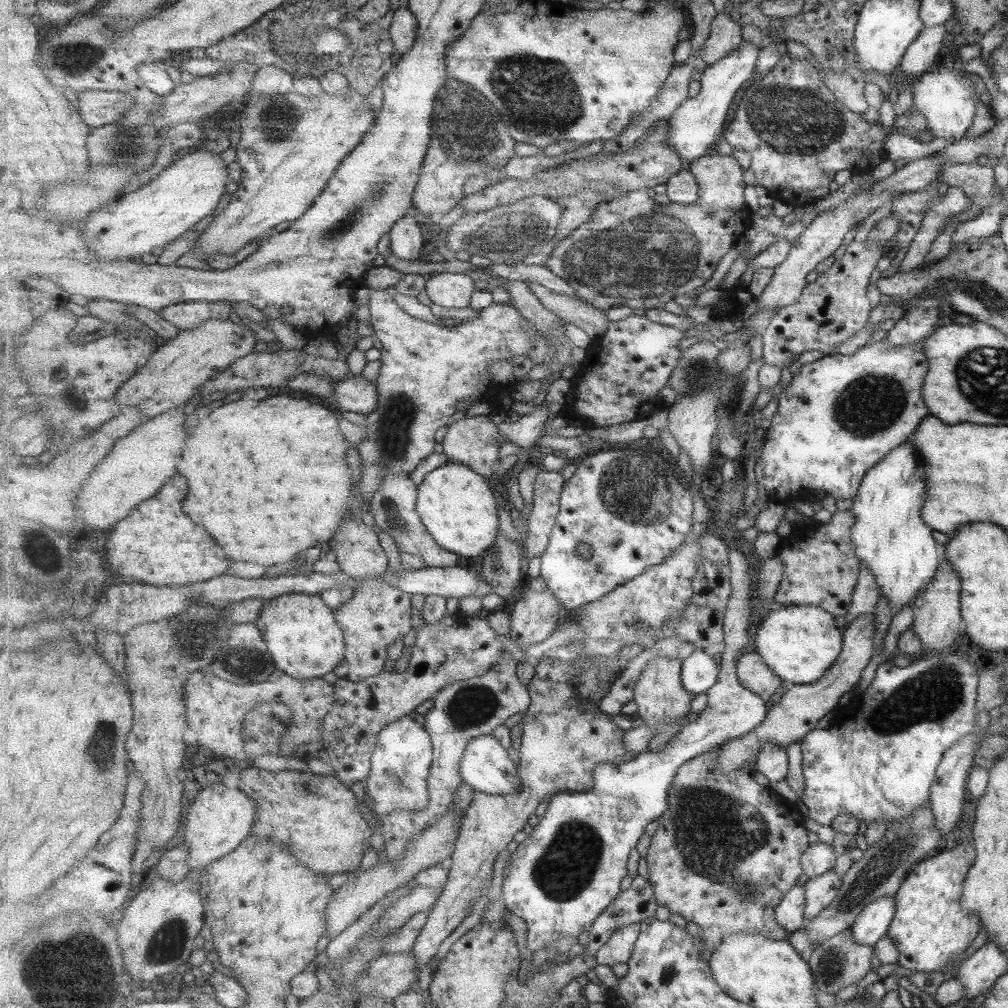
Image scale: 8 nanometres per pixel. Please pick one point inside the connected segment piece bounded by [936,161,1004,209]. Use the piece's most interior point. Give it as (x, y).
(977, 182)

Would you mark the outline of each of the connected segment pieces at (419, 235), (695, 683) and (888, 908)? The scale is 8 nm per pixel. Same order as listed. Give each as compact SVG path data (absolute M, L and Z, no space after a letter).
M412 211L395 223L389 235L391 252L405 260L419 260L422 256L421 250L428 239L424 226L417 223Z
M697 649L682 666L684 687L693 695L707 693L718 683L722 665L713 660L703 649Z
M892 896L873 899L861 912L856 914L850 926L852 937L857 944L871 945L878 942L889 930L894 918L895 903Z

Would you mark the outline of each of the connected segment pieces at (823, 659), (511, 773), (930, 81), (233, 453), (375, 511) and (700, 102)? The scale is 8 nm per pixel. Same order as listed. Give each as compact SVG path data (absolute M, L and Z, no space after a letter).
M814 605L776 606L765 615L752 649L789 685L813 684L833 666L841 650L839 630L828 613Z
M492 735L474 738L467 747L461 763L463 781L473 786L476 791L486 795L515 795L521 792L522 776L517 764L511 760L507 748Z
M937 61L916 81L912 82L910 86L912 106L915 108L915 112L923 115L927 121L926 130L931 132L934 137L944 138L948 143L963 138L965 130L971 126L975 105L979 98L975 92L975 86L961 73L960 67L955 66L955 69L949 71Z
M275 396L275 398L267 398L267 400L237 400L237 402L231 401L231 404L223 404L197 428L197 432L189 440L191 452L185 454L185 464L189 464L189 466L185 466L185 468L181 466L181 474L187 476L189 484L191 484L191 492L183 500L183 510L199 526L203 526L207 532L211 532L211 536L215 536L219 540L219 544L223 544L223 548L227 548L227 554L231 558L231 566L226 572L228 575L259 579L265 576L266 571L271 567L277 566L277 564L287 564L296 558L299 552L309 550L313 546L320 546L323 542L329 544L334 538L343 519L347 516L351 499L354 498L354 481L351 477L349 462L347 462L347 450L351 448L351 442L347 442L345 434L341 432L339 419L337 410L327 403L322 405L303 400L303 398Z
M387 473L376 493L372 494L370 512L374 515L377 526L387 533L397 544L399 551L419 555L425 559L427 567L450 568L459 562L459 555L443 548L428 532L426 524L417 512L419 486L407 473Z
M744 41L737 50L733 50L726 58L719 60L716 64L709 65L709 68L700 77L702 88L697 96L687 100L669 121L671 125L671 136L668 143L674 146L683 159L691 162L707 156L714 148L719 139L723 137L723 130L727 124L727 112L731 104L737 101L745 87L752 82L759 53L762 48L753 42Z

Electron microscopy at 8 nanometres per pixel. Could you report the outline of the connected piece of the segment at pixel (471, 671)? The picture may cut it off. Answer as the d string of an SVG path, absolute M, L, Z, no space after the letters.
M460 609L452 614L445 615L439 622L433 623L430 625L426 625L419 632L417 632L416 642L412 648L412 657L409 661L409 667L406 669L405 673L392 673L392 671L383 671L381 674L377 676L372 676L371 678L363 679L359 682L347 680L340 678L334 683L334 687L336 688L336 701L335 706L332 708L332 711L325 717L325 720L322 722L323 736L322 740L319 742L308 742L304 744L299 750L294 753L293 758L297 758L297 760L301 760L301 762L305 762L307 764L307 760L314 758L315 760L321 760L325 762L328 766L332 767L335 772L333 775L337 778L340 778L347 786L351 786L353 782L365 781L366 778L371 774L372 771L372 756L376 751L380 732L391 723L394 723L397 719L402 718L413 712L415 708L419 708L423 702L427 702L427 700L435 699L435 696L444 690L446 686L449 686L452 682L457 682L458 680L469 680L470 678L475 678L476 676L483 676L487 674L507 653L507 648L503 646L503 642L499 640L499 633L489 624L487 617L485 619L481 619L477 616L465 615Z

